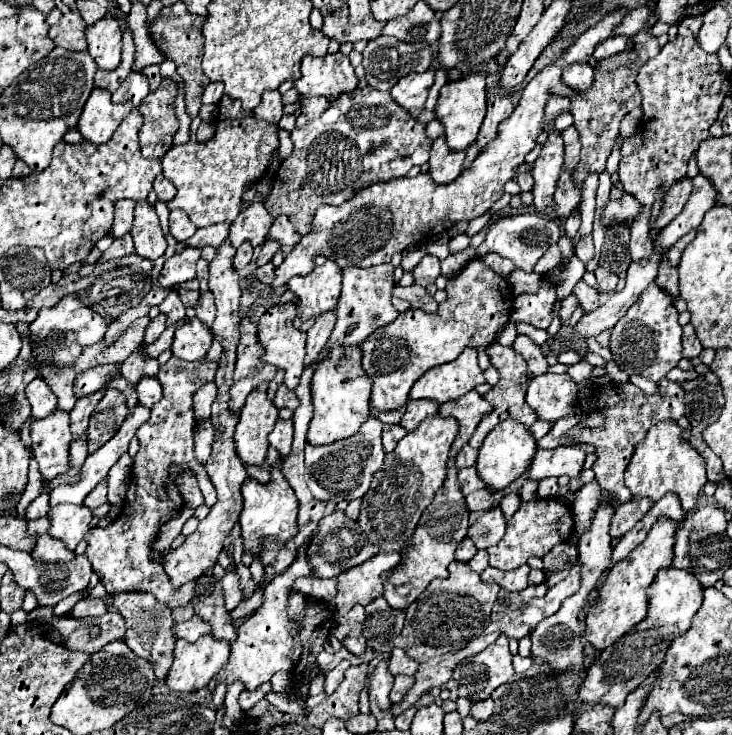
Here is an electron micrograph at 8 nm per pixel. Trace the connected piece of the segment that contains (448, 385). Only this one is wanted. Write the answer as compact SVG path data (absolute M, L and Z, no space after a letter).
M468 347L458 359L426 371L410 389L410 399L430 399L442 405L466 395L480 383L486 379L478 367L476 349Z

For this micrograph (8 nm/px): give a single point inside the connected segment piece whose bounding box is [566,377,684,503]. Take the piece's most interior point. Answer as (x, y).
(628, 412)

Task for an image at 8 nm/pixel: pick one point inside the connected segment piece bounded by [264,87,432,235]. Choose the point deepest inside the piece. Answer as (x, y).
(342, 146)

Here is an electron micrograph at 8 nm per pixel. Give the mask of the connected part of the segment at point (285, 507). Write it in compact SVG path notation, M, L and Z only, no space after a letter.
M274 463L270 473L272 479L268 483L258 483L256 479L246 479L242 485L244 509L240 513L240 527L244 537L244 549L252 555L276 555L286 541L290 541L298 533L296 515L298 515L298 499L282 475L282 463Z

